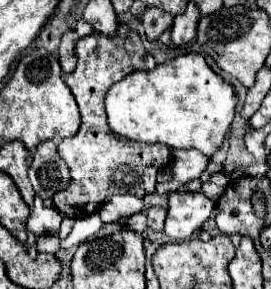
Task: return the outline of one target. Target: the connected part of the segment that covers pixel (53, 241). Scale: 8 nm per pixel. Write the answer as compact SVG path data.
M45 234L45 236L39 236L39 240L37 240L37 250L39 252L53 252L53 254L57 254L59 248L61 248L59 234Z

